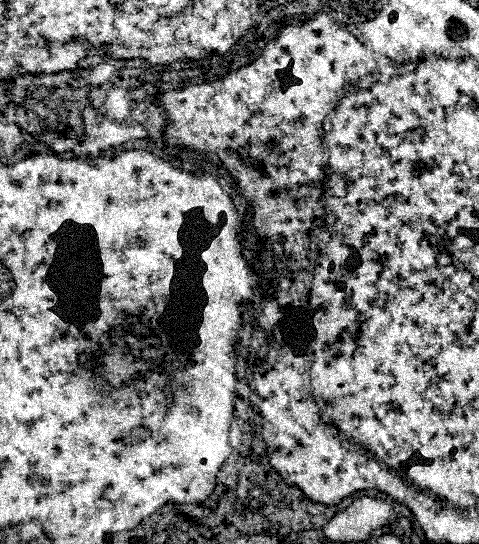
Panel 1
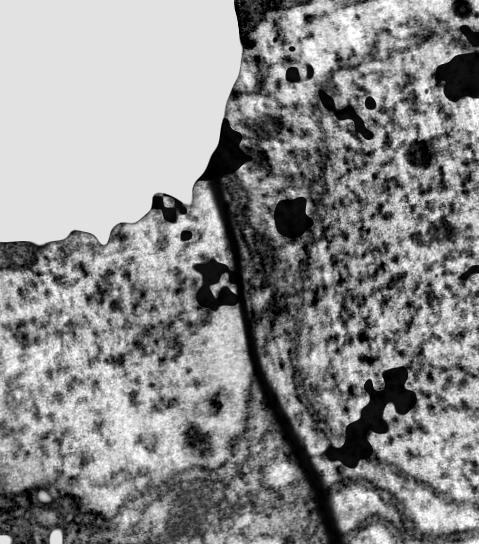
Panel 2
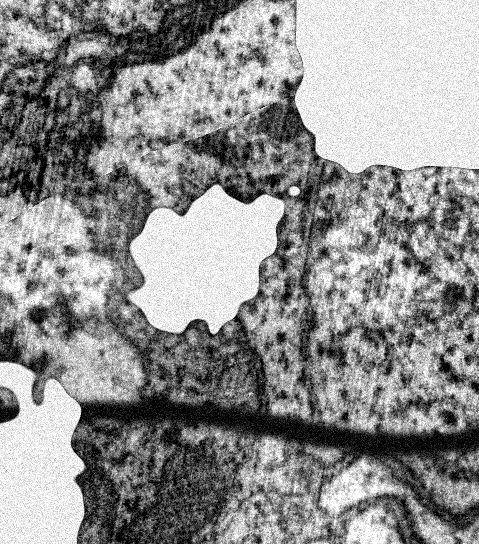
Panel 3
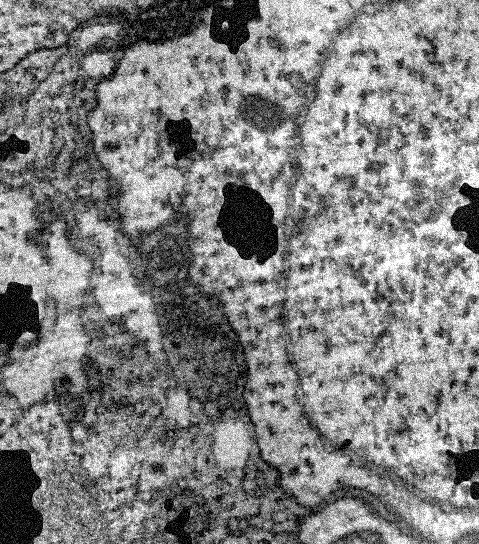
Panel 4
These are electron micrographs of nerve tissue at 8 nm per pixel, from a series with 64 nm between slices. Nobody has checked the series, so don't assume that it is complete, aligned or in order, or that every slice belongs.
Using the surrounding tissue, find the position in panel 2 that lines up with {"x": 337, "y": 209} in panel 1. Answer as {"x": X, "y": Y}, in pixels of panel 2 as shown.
{"x": 341, "y": 191}

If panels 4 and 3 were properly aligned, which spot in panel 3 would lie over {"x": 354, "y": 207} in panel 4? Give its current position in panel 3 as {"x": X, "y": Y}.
{"x": 368, "y": 216}

